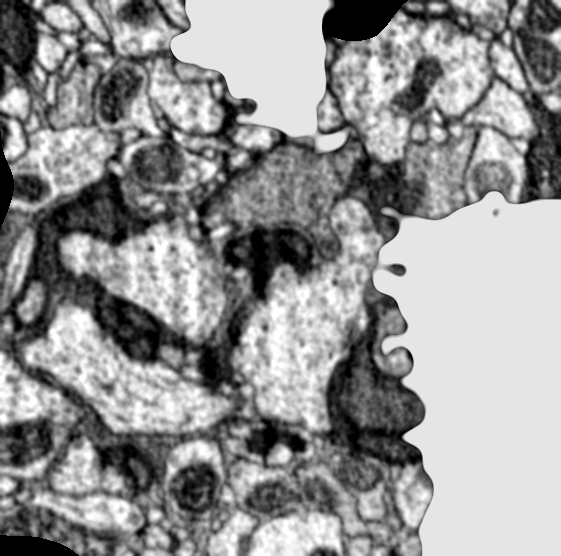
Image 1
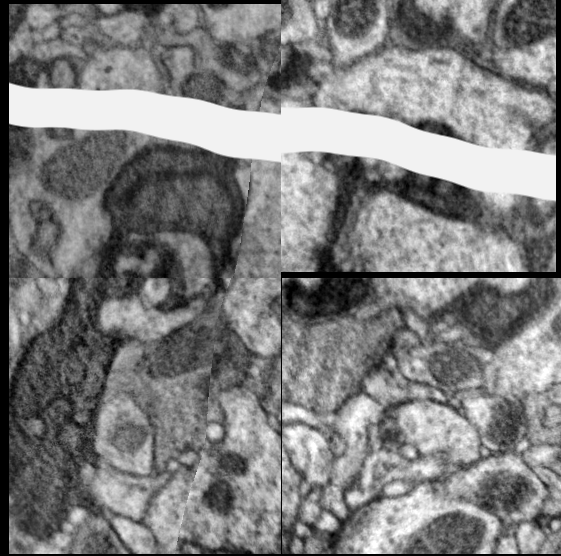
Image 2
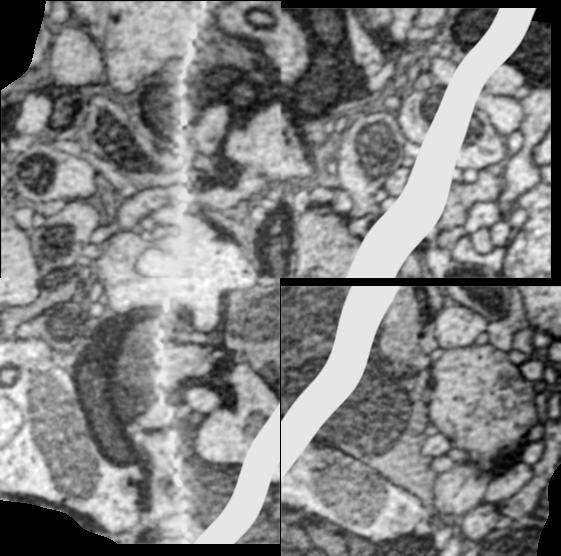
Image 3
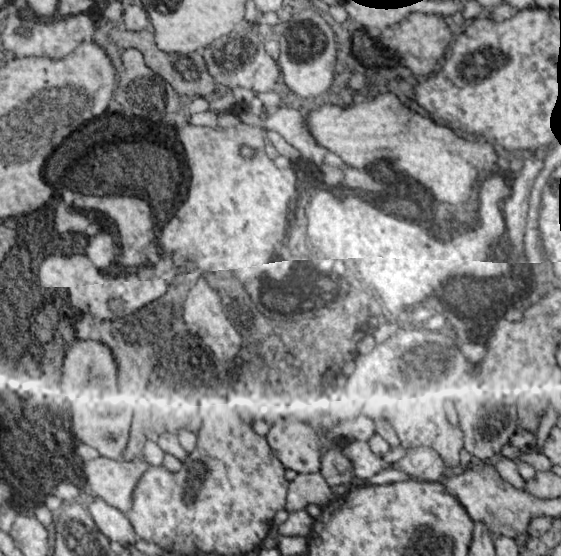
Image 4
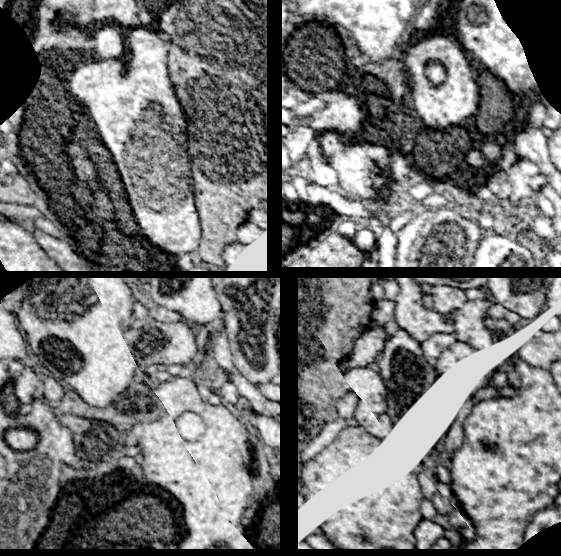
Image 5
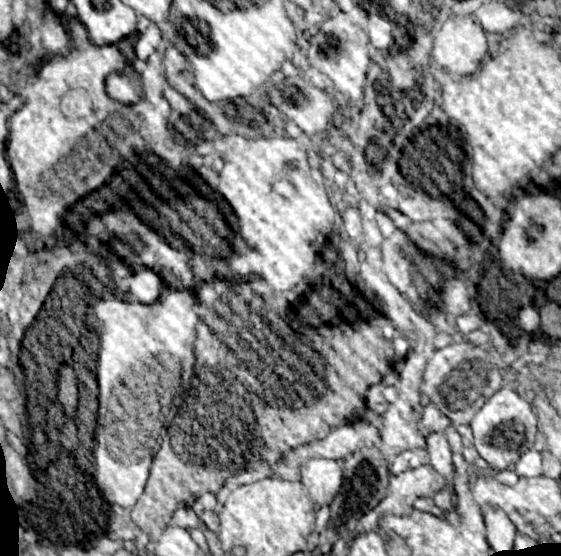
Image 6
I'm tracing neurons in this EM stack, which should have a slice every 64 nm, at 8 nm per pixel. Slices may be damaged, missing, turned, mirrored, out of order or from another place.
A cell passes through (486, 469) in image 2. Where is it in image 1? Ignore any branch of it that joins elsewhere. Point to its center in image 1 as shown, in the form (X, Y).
(138, 27)

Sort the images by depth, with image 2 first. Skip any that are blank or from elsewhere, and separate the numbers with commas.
2, 1, 4, 3, 5, 6

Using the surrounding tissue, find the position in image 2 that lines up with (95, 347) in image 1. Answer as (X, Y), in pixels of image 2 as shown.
(480, 126)

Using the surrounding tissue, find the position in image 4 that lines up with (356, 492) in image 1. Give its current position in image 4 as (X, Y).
(143, 74)

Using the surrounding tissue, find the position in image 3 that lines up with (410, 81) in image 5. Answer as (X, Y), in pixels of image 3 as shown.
(248, 45)

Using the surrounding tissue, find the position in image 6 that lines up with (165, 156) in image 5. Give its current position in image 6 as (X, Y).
(145, 413)

